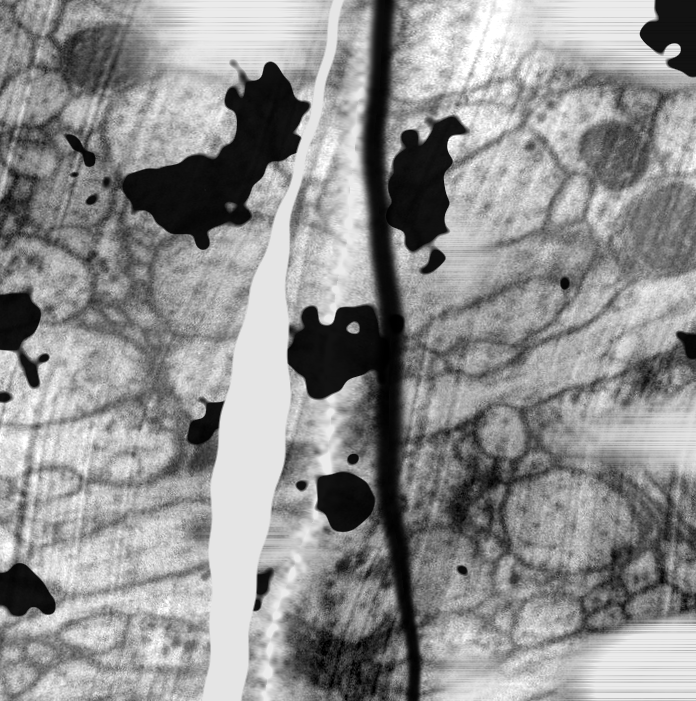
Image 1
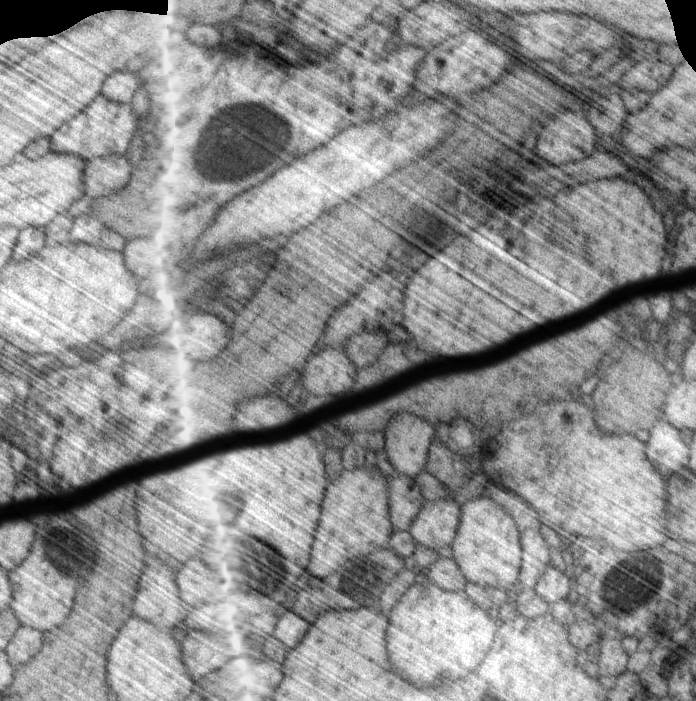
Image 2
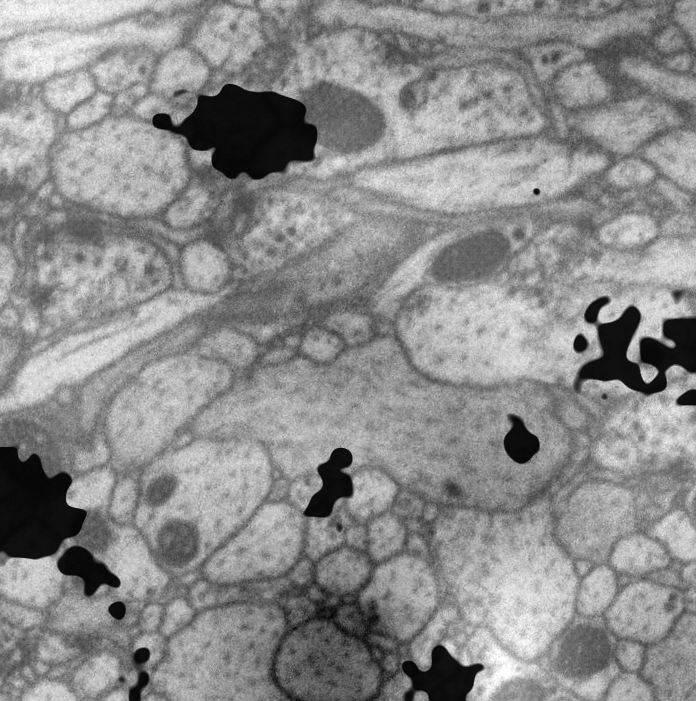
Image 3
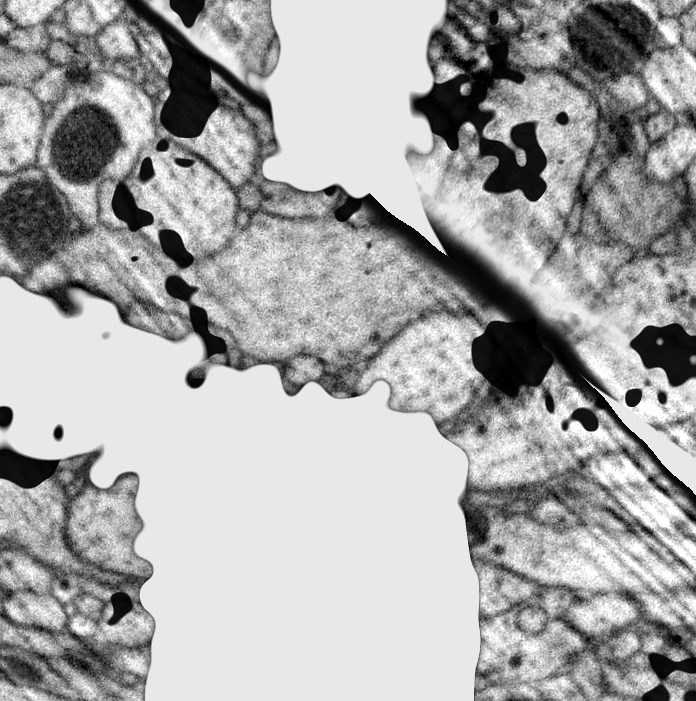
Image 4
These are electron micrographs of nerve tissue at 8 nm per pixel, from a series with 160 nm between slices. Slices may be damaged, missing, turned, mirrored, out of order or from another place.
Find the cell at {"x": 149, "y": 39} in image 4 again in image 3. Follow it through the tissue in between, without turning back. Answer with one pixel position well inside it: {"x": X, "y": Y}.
{"x": 178, "y": 612}

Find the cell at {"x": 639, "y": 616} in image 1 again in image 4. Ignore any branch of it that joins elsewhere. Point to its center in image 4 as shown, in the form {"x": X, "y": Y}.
{"x": 37, "y": 612}

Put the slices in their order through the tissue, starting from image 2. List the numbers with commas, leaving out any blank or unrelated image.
2, 3, 1, 4

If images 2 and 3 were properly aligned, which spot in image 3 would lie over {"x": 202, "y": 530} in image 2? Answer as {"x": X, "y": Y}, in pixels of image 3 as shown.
{"x": 143, "y": 467}

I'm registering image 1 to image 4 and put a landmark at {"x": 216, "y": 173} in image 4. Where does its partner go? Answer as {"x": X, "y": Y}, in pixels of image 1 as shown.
{"x": 456, "y": 170}

